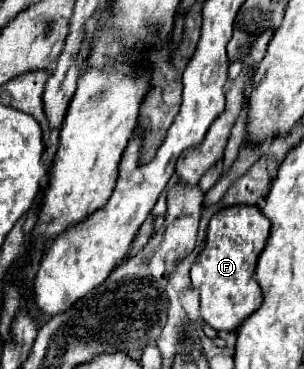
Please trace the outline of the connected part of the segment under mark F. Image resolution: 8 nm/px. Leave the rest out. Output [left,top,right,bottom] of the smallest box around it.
[190,206,270,332]

